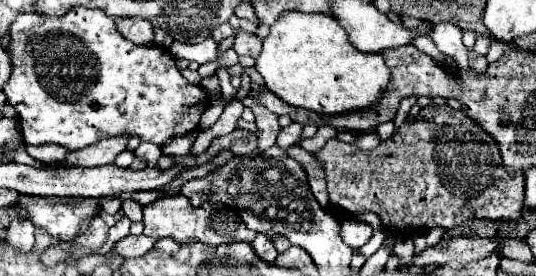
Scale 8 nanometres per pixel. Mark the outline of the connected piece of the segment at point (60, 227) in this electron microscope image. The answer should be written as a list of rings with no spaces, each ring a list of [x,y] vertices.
[[[18,195],[18,203],[16,203],[18,211],[24,211],[26,217],[32,221],[34,227],[42,227],[48,235],[52,235],[58,241],[70,243],[74,241],[76,233],[80,231],[80,227],[84,225],[84,221],[92,219],[94,215],[98,215],[100,209],[100,199],[96,197],[64,197],[64,201],[52,203],[50,197],[38,197],[38,195]]]

